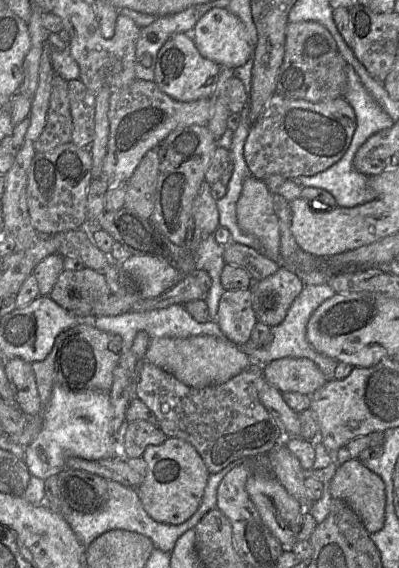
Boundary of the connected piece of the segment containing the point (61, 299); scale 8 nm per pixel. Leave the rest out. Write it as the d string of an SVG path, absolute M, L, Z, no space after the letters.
M85 267L79 271L63 270L49 297L78 316L92 316L93 302L106 300L110 294L103 273Z

